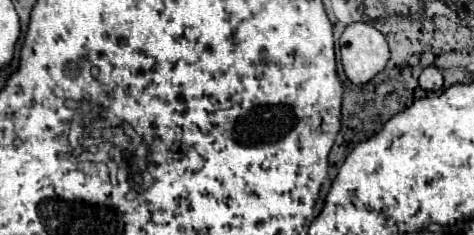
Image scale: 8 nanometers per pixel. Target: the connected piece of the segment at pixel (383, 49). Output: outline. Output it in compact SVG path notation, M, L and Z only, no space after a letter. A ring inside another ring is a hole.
M352 23L340 37L340 57L346 77L354 85L360 85L386 67L390 49L378 29L368 23Z

